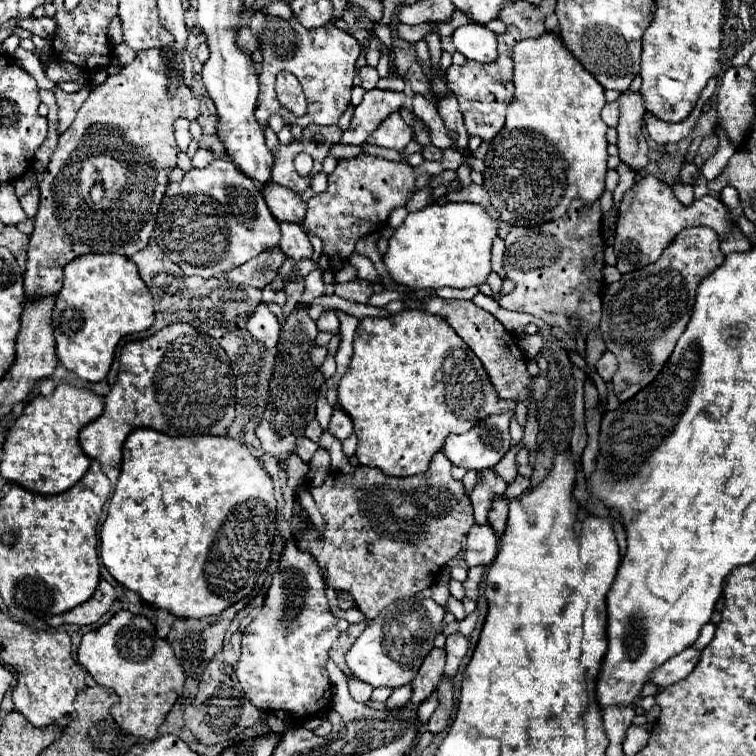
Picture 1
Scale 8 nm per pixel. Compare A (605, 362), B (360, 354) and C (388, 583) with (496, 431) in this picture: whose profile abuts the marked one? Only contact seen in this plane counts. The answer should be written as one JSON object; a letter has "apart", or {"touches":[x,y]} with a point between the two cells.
{"A":"apart","B":{"touches":[479,422]},"C":{"touches":[446,457]}}

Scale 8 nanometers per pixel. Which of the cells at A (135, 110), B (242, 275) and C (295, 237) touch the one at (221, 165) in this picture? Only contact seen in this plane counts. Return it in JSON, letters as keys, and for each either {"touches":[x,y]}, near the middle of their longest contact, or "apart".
{"A":{"touches":[157,210]},"B":{"touches":[249,260]},"C":{"touches":[279,233]}}

